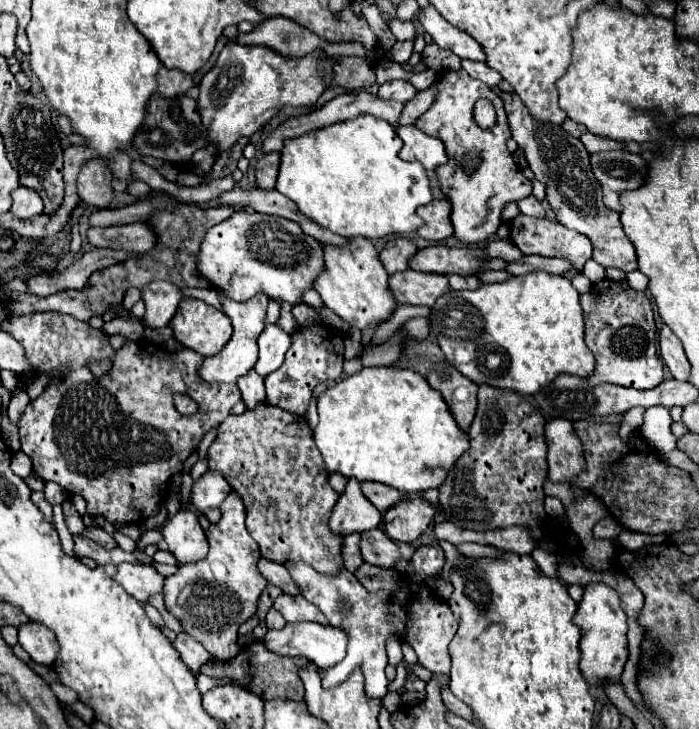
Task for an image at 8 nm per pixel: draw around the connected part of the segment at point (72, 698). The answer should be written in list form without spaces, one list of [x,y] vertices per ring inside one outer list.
[[[60,683],[50,685],[50,689],[54,691],[54,695],[58,697],[58,701],[60,701],[60,703],[70,704],[78,700],[78,695],[74,690],[64,687],[64,685],[60,685]]]

